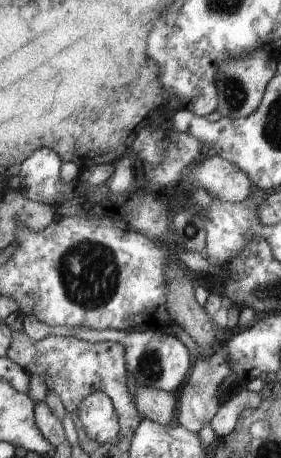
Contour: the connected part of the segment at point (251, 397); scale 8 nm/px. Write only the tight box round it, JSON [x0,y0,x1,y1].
[210,389,261,439]

